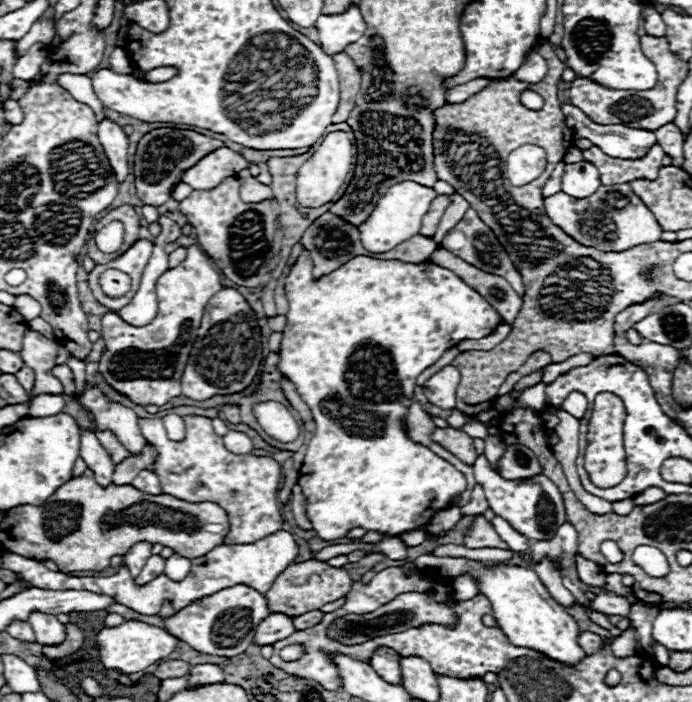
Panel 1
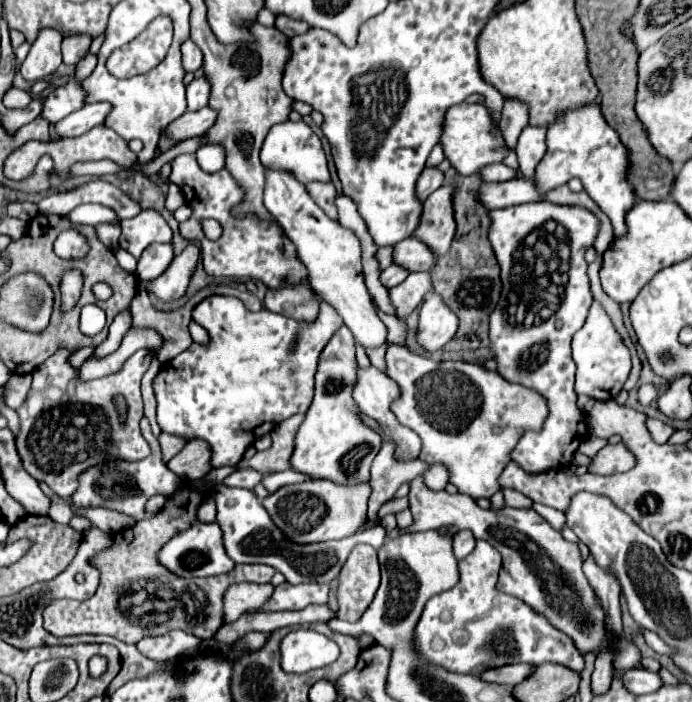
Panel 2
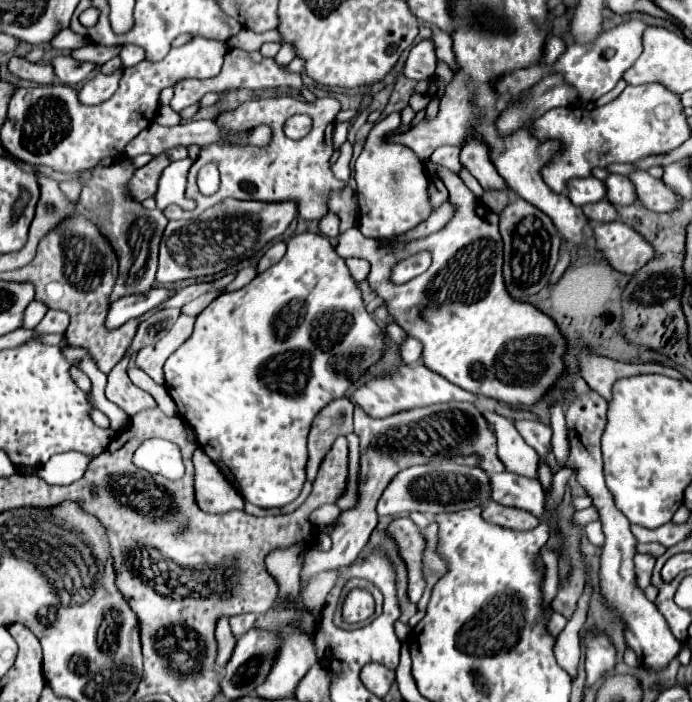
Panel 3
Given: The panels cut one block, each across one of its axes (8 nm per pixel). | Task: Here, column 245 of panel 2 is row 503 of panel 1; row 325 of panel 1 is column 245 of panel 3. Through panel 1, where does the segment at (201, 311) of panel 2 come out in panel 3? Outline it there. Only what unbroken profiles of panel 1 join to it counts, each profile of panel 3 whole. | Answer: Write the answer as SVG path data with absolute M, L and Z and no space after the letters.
M306 232L306 234L298 234L298 236L290 238L288 250L280 262L272 264L268 270L258 274L248 286L240 288L238 292L224 292L216 302L212 302L206 310L200 312L200 316L196 318L196 324L194 324L194 334L166 360L164 376L166 376L166 388L180 410L180 418L186 420L194 428L200 448L224 472L228 482L232 482L232 486L236 486L236 490L242 494L242 498L254 506L260 506L260 508L282 508L290 502L294 502L304 488L306 462L308 462L306 442L308 442L308 432L310 432L314 416L328 402L342 398L346 394L348 386L360 378L362 370L366 370L372 362L376 362L376 358L382 354L382 348L384 348L382 332L380 332L378 324L374 322L374 318L368 314L366 304L362 300L362 290L360 290L358 282L350 276L344 258L340 258L336 254L336 248L330 244L330 240L326 236Z

